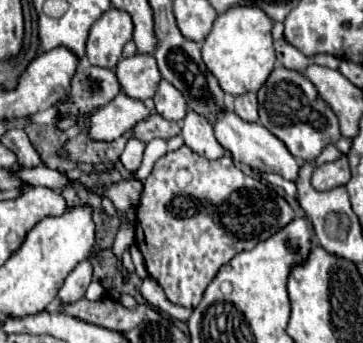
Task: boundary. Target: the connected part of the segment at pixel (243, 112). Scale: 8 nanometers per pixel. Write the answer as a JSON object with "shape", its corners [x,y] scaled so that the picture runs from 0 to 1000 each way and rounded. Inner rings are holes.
{"shape":[[[675,268],[647,280],[647,332],[680,356],[708,356],[708,280],[702,268]]]}

